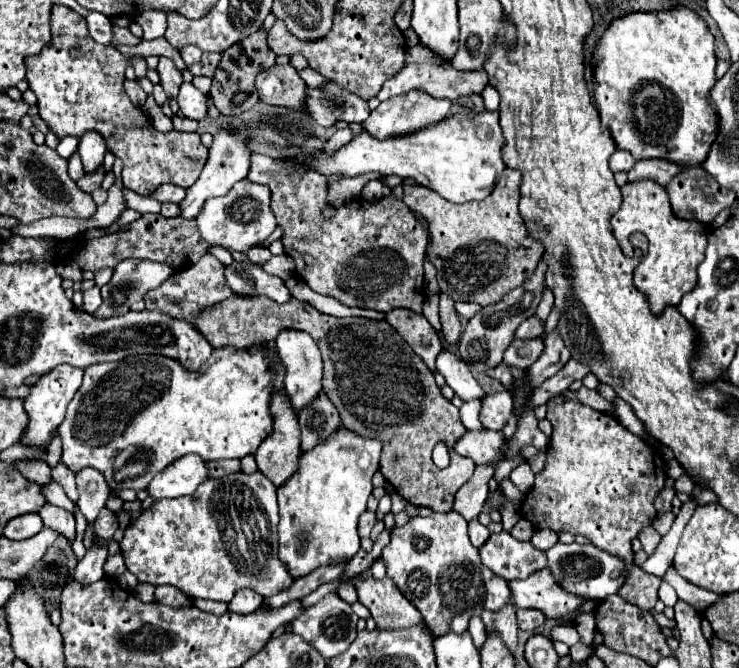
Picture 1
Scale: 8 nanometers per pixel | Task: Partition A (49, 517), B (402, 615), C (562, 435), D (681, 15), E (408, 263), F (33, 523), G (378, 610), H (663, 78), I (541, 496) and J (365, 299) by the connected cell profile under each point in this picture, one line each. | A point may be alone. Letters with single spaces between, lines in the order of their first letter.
A
B G
C I
D H
E J
F

